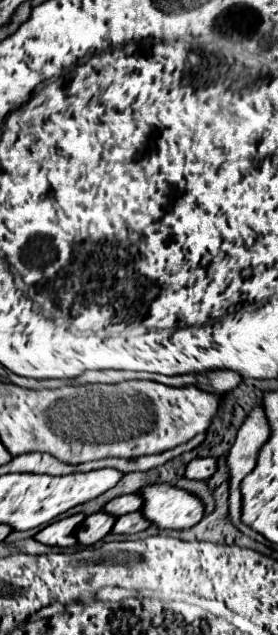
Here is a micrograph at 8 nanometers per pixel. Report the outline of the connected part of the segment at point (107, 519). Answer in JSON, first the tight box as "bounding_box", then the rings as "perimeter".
{"bounding_box":[78,511,116,545],"perimeter":[[[104,511],[88,515],[78,529],[78,543],[94,545],[96,541],[100,541],[102,537],[106,537],[112,531],[114,523],[116,523],[116,519]]]}

